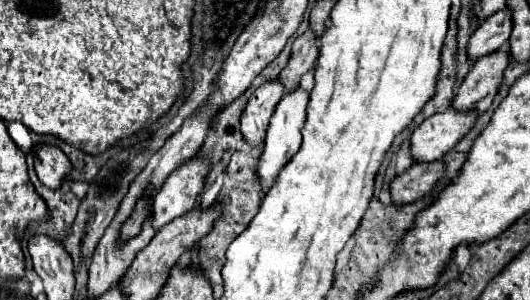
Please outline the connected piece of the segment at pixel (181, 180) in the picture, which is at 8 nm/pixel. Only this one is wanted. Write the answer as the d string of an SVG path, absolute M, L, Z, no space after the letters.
M190 158L184 166L170 174L152 202L152 226L156 232L170 220L184 216L196 206L208 170L210 166L206 162Z

